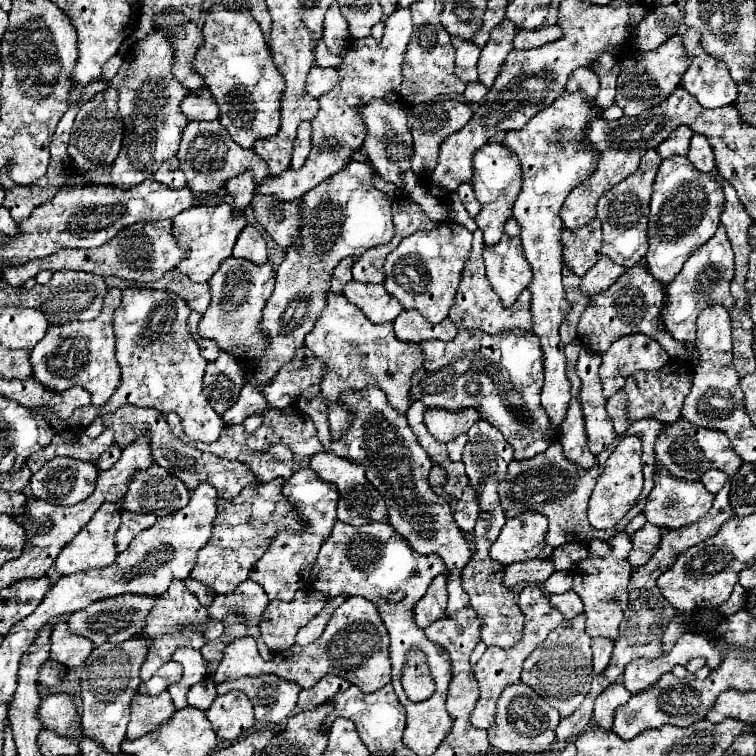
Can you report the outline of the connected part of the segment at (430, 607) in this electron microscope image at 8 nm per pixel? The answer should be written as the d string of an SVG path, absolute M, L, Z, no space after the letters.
M443 573L433 579L427 593L415 603L413 621L425 629L427 625L443 617L445 609L447 609L447 575Z

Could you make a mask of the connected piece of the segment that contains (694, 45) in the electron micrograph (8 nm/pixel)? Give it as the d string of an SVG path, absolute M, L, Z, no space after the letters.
M687 29L683 33L687 53L693 57L681 85L695 95L703 107L725 107L737 97L737 83L729 77L729 69L723 61L711 57L699 45L699 31Z

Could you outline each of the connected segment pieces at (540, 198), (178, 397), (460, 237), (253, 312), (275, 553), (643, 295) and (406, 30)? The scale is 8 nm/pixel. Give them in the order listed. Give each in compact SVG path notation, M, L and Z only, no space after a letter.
M561 93L553 105L539 111L531 123L527 123L519 131L509 131L503 139L503 145L517 153L523 169L523 187L513 205L515 219L521 227L521 241L525 257L533 269L533 281L529 285L531 291L531 315L533 327L531 331L541 339L543 359L545 359L545 381L541 391L541 405L547 411L551 425L559 429L567 415L567 405L571 399L569 381L565 375L565 351L559 339L559 325L571 309L571 303L565 297L565 287L561 283L563 275L563 259L561 259L561 243L559 233L563 229L563 221L559 217L559 209L565 197L571 193L579 181L585 181L595 171L595 151L589 145L583 145L583 129L587 121L599 115L601 109L595 101L585 101L581 93Z
M123 289L121 305L113 313L113 329L119 343L117 359L121 365L121 383L105 405L77 409L71 417L71 429L83 429L95 415L113 413L121 405L131 403L137 407L157 409L159 413L177 413L183 421L185 435L193 441L217 441L225 425L203 395L201 379L207 361L201 357L197 341L189 333L189 313L191 309L187 301L173 291Z
M443 221L439 223L435 229L431 231L419 231L419 233L413 233L409 235L407 239L403 239L399 243L399 247L395 251L391 251L385 259L385 289L399 299L399 303L405 307L405 309L417 309L427 321L431 323L439 323L447 317L449 313L449 307L453 303L453 297L455 297L455 289L459 285L459 277L461 277L461 271L463 271L463 265L469 257L469 251L471 251L471 231L467 231L463 225L455 223L455 221Z
M227 257L217 269L211 285L211 305L199 321L199 333L217 341L217 345L241 361L259 359L269 345L269 337L261 331L261 319L267 299L273 293L275 269L271 261L263 265L253 265L251 261L239 257Z
M299 469L291 475L291 479L285 481L283 485L283 497L293 503L295 513L299 513L303 521L299 531L287 531L281 529L271 541L269 549L265 551L265 555L253 565L249 579L259 583L271 601L279 599L279 601L291 601L295 597L295 593L303 587L309 585L309 573L311 573L311 565L315 563L315 557L319 553L319 547L323 543L325 537L331 535L333 525L335 525L335 511L337 511L337 499L339 493L335 489L335 485L323 481L315 471L311 469Z
M639 263L639 265L631 267L631 269L627 269L611 285L611 289L601 291L601 293L591 297L589 307L581 315L581 321L579 321L579 327L577 327L579 341L589 351L595 351L595 353L601 355L621 335L645 333L645 335L653 337L671 355L671 359L679 359L679 357L683 357L687 353L685 345L681 341L675 341L673 337L661 337L661 329L657 325L657 317L661 313L663 301L665 301L663 287L659 285L659 281L655 281L655 277L649 273L649 269L645 269L645 265Z
M395 9L395 13L391 13L391 17L385 19L385 35L381 41L373 41L371 37L363 37L363 41L351 41L347 53L343 55L345 63L337 69L339 83L329 93L319 97L319 111L311 119L313 149L305 159L303 167L299 171L289 167L279 177L265 177L257 185L257 193L277 197L279 201L293 201L299 199L305 191L325 181L327 177L339 173L349 163L351 149L361 149L365 137L365 125L353 109L359 103L367 103L373 97L381 97L385 101L401 101L401 63L403 53L407 49L407 41L411 37L411 27L411 11Z

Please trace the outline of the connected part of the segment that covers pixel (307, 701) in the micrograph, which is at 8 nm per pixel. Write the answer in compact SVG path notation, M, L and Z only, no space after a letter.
M327 675L323 677L315 687L311 689L303 689L299 693L299 709L301 711L311 711L311 709L317 709L319 705L323 705L325 701L329 701L333 695L345 691L349 687L349 681L343 681L341 677L335 677L335 675Z

